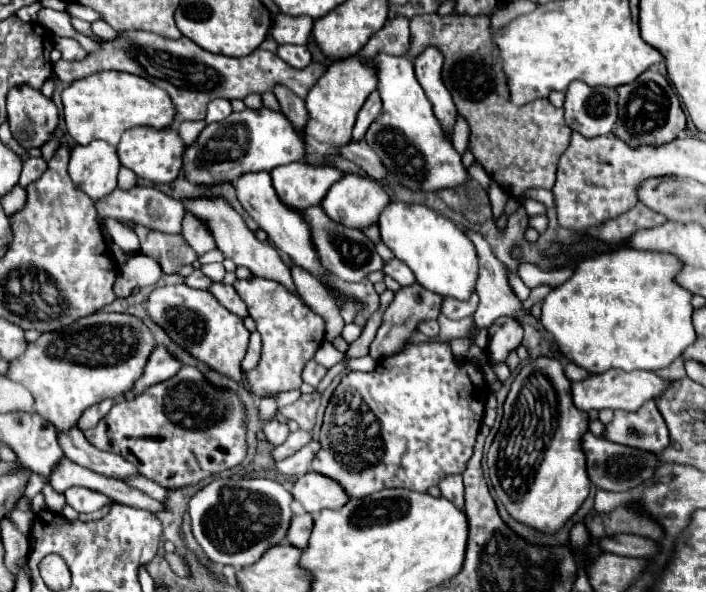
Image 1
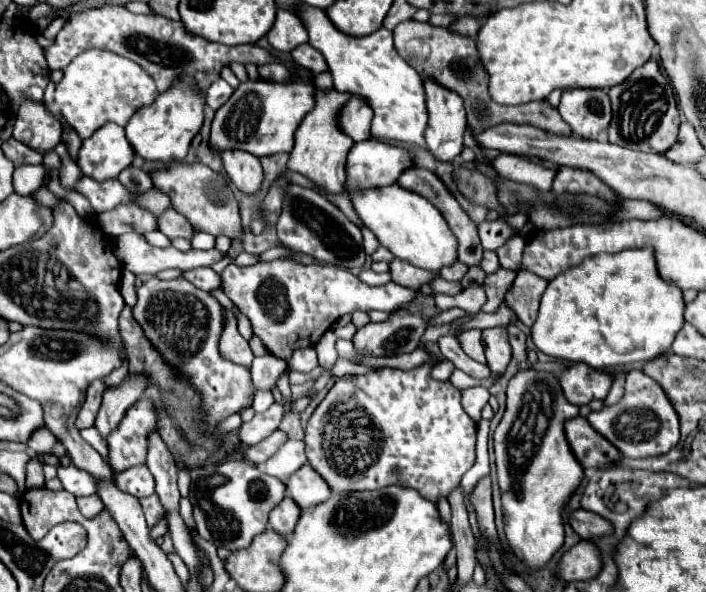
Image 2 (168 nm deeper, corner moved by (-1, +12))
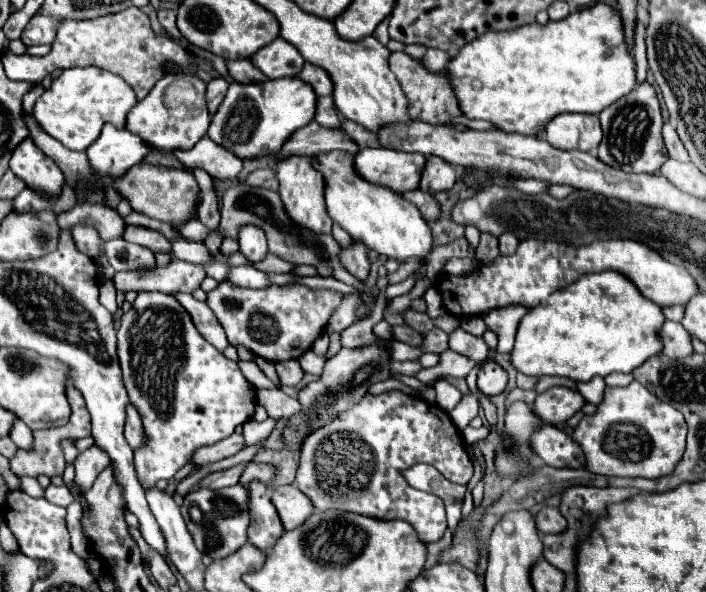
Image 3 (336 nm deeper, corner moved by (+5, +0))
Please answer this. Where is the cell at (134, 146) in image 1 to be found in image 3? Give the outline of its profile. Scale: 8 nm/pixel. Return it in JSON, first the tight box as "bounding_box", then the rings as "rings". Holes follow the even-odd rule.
{"bounding_box":[127,74,211,152],"rings":[[[193,74],[163,76],[153,90],[127,114],[127,130],[141,136],[161,152],[193,148],[209,128],[211,116],[205,102],[205,82]]]}

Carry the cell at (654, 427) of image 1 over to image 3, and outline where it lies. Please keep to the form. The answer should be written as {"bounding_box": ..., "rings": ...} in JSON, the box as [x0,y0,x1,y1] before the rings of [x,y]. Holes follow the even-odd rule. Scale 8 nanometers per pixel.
{"bounding_box":[571,380,685,478],"rings":[[[637,380],[625,388],[605,388],[595,414],[583,416],[571,438],[585,454],[585,470],[619,478],[661,478],[675,470],[685,452],[685,420]]]}

